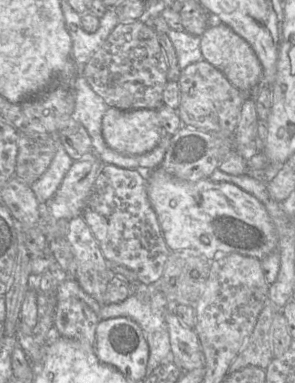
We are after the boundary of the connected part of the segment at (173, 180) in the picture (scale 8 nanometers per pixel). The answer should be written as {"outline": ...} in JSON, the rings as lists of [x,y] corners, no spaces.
{"outline":[[[160,166],[147,175],[147,193],[171,252],[198,253],[212,261],[230,253],[262,259],[277,249],[277,234],[265,206],[252,194],[226,181],[185,181]]]}

